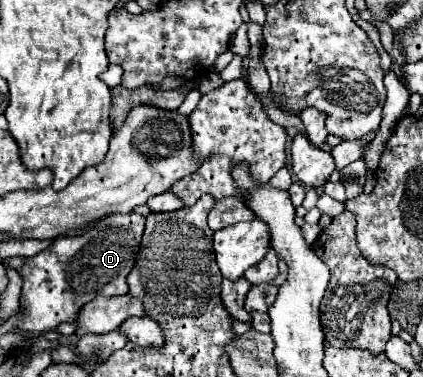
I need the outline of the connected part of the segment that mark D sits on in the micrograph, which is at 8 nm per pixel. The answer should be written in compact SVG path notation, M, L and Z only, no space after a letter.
M137 212L129 214L107 214L105 218L97 220L93 228L79 236L59 236L51 242L49 248L39 252L33 258L25 258L23 268L19 274L23 276L23 290L21 290L21 302L25 306L25 318L19 322L17 328L27 332L49 332L55 330L61 322L73 322L79 314L79 310L91 302L97 294L103 296L123 296L127 294L127 274L133 268L135 252L141 242L141 234L145 228L145 216Z

